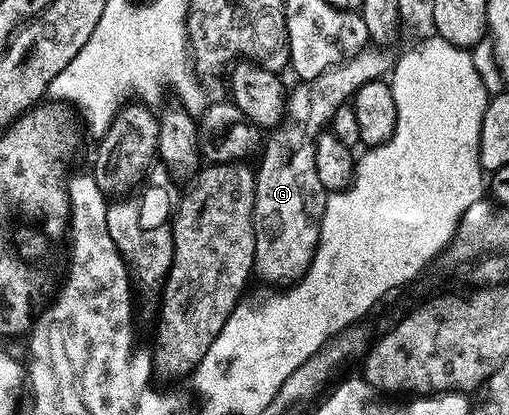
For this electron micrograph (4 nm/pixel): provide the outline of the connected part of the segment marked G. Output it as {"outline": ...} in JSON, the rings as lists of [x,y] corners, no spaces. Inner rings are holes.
{"outline":[[[364,47],[357,53],[351,54],[346,61],[337,63],[333,67],[329,67],[325,71],[321,71],[321,75],[317,75],[317,79],[309,79],[308,81],[296,84],[296,89],[290,90],[289,96],[285,101],[285,116],[278,126],[270,130],[269,136],[271,137],[262,146],[263,158],[259,161],[259,169],[257,165],[257,172],[255,173],[255,198],[253,199],[253,207],[251,208],[251,222],[253,223],[253,235],[255,236],[255,265],[253,273],[256,278],[258,276],[263,281],[287,281],[283,283],[291,283],[306,273],[307,268],[311,266],[311,260],[315,254],[315,245],[319,242],[319,219],[323,215],[323,208],[327,202],[327,190],[323,189],[321,180],[318,178],[317,167],[315,166],[315,147],[316,138],[319,136],[321,130],[324,128],[325,123],[330,122],[331,116],[335,114],[337,107],[343,105],[348,99],[354,98],[357,90],[365,87],[365,83],[370,81],[378,81],[388,76],[389,70],[392,68],[392,58],[387,58],[382,48],[379,47]]]}

